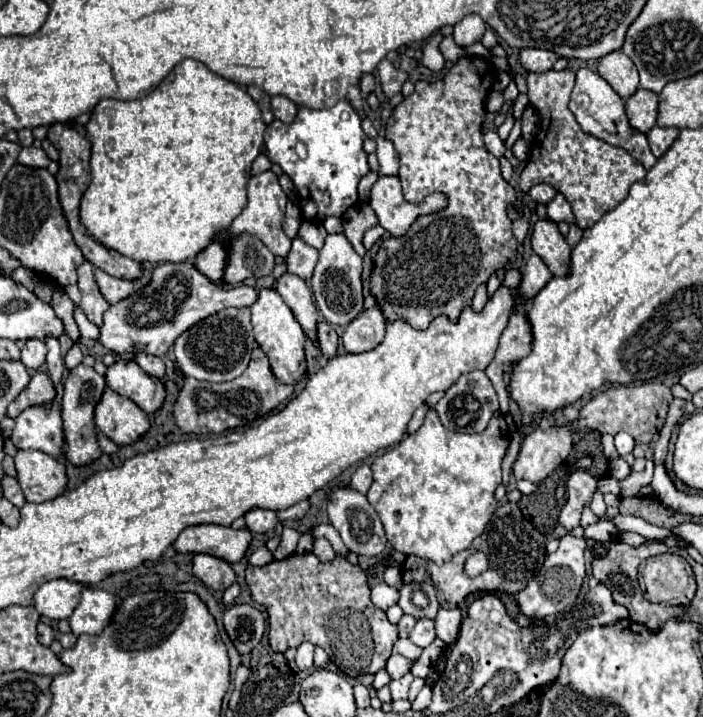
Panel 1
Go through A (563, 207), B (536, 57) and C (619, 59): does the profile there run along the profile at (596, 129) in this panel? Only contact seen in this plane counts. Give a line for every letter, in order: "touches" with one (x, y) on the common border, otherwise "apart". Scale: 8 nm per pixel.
A: apart
B: apart
C: touches (610, 85)

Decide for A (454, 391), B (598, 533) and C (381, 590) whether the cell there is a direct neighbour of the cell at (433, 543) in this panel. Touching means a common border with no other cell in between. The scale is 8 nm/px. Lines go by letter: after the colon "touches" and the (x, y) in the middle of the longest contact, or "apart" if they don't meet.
A: touches (460, 431)
B: apart
C: apart

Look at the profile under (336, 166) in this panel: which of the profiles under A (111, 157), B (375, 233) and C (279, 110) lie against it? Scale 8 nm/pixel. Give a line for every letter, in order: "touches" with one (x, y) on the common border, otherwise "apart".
A: touches (263, 138)
B: apart
C: touches (291, 120)

